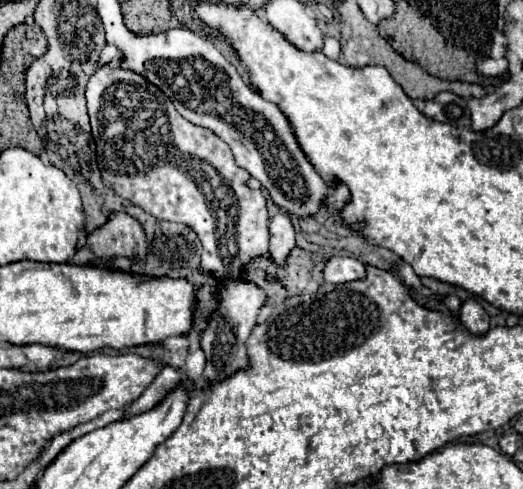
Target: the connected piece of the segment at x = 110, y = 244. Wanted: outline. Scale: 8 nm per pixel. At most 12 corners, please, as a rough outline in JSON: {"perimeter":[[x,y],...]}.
{"perimeter":[[124,212],[80,240],[100,260],[146,260],[142,224]]}

